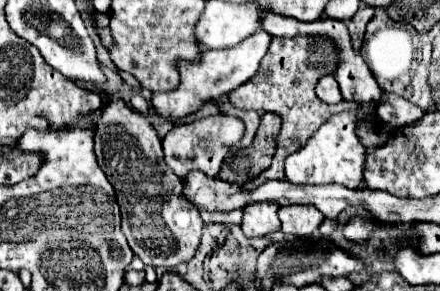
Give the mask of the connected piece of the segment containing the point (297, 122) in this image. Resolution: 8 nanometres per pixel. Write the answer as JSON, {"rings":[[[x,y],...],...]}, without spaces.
{"rings":[[[299,35],[299,37],[291,37],[291,39],[273,39],[267,55],[261,61],[259,73],[251,81],[247,81],[247,85],[241,85],[233,93],[229,93],[231,105],[235,105],[239,109],[255,109],[259,113],[271,111],[281,117],[281,131],[277,135],[277,151],[273,155],[271,167],[267,171],[263,171],[259,177],[245,183],[243,189],[255,189],[269,179],[283,181],[285,179],[285,171],[283,171],[285,159],[291,153],[299,151],[323,121],[327,121],[331,115],[335,115],[339,111],[349,111],[349,109],[359,107],[357,103],[327,105],[327,103],[319,101],[319,97],[315,95],[317,81],[325,75],[333,75],[337,65],[339,65],[339,49],[327,37],[321,37],[321,35],[301,37]]]}

